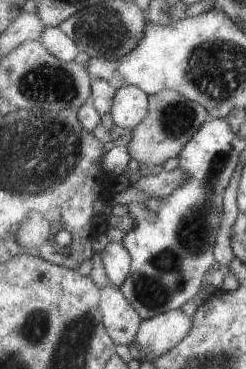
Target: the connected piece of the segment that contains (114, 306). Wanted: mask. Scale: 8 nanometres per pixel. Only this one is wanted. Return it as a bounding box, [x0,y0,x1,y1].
[101,285,144,344]

